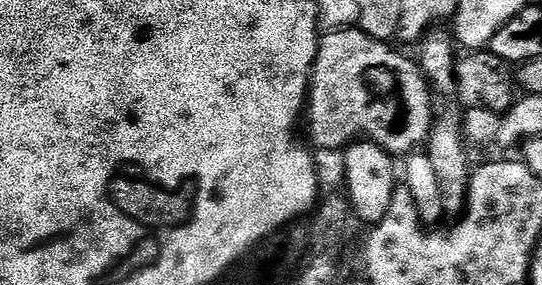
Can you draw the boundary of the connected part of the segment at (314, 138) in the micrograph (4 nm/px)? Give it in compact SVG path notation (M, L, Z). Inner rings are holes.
M357 26L326 32L320 37L307 97L308 143L314 149L344 149L364 137L394 157L401 158L416 153L420 149L417 147L420 144L422 147L428 141L429 128L435 115L435 97L429 81L421 73L420 63L416 59L408 60L403 53L392 52L389 47L386 41L371 38Z

